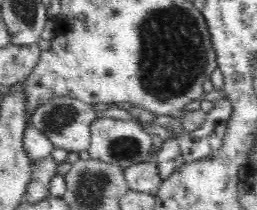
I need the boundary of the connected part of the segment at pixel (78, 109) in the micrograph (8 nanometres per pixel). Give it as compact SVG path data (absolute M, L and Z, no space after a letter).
M70 96L54 97L42 106L36 106L30 116L29 125L40 130L55 148L62 148L68 153L88 151L91 144L92 122L97 120L94 106Z

